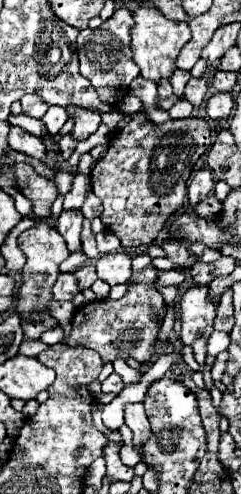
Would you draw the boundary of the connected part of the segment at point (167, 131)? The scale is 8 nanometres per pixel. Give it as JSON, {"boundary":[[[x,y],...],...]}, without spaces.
{"boundary":[[[142,112],[122,128],[90,174],[92,192],[102,200],[102,224],[120,238],[124,248],[152,244],[166,220],[184,206],[186,182],[198,158],[210,148],[210,126],[202,118],[152,124]]]}

